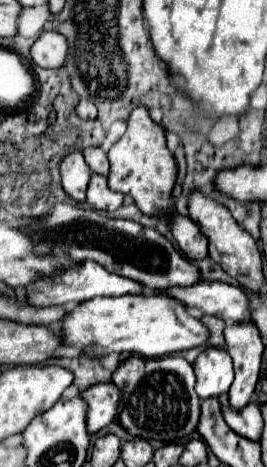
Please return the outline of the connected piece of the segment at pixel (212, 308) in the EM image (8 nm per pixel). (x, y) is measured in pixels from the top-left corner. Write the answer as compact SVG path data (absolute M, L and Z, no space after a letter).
M201 280L185 288L167 288L165 294L179 300L185 306L199 308L203 314L217 316L225 322L251 320L247 314L249 300L239 286Z

